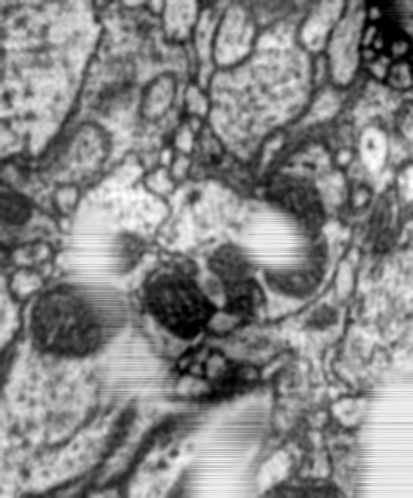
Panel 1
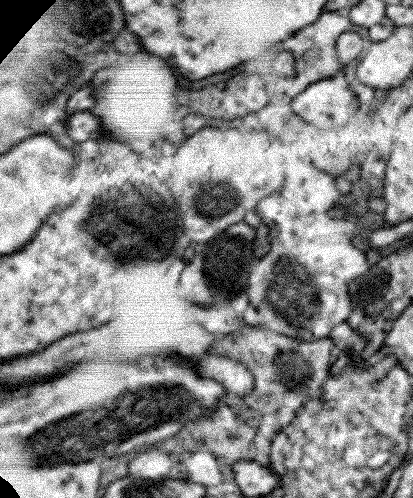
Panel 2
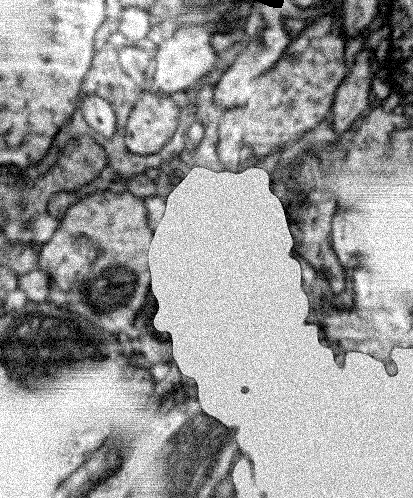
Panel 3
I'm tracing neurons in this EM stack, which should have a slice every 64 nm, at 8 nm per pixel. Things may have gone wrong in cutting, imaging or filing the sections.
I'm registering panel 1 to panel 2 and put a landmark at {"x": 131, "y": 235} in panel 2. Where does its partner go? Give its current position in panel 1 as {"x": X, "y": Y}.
{"x": 77, "y": 327}

